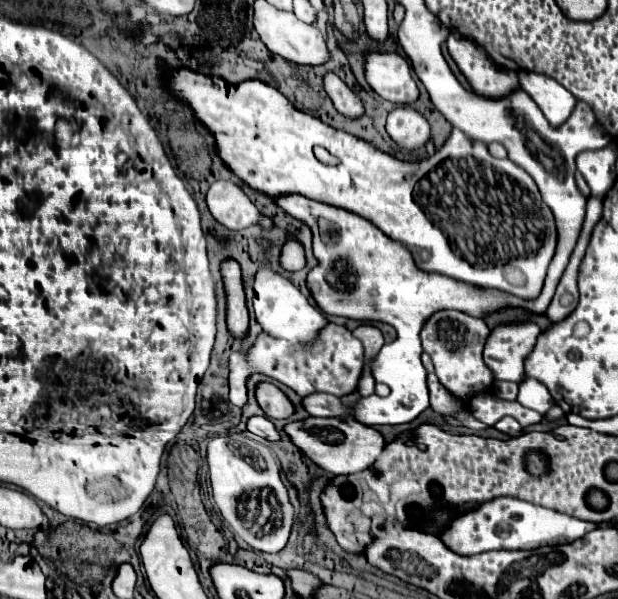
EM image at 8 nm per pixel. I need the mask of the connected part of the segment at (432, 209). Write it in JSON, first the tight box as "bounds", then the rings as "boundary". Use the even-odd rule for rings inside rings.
{"bounds":[169,69,557,299],"boundary":[[[175,69],[171,73],[171,79],[169,79],[169,87],[173,91],[173,95],[185,103],[191,105],[191,109],[195,111],[195,115],[201,119],[203,125],[207,125],[207,129],[215,135],[215,145],[217,145],[217,151],[221,155],[221,159],[229,165],[229,169],[239,177],[243,179],[249,187],[269,195],[269,197],[283,197],[283,195],[291,195],[291,193],[299,193],[299,195],[305,195],[309,199],[315,199],[315,201],[321,201],[321,203],[327,203],[327,205],[335,205],[335,207],[341,207],[341,209],[347,209],[351,213],[357,213],[361,217],[365,217],[367,221],[371,221],[373,225],[377,225],[389,239],[393,241],[401,241],[403,245],[411,247],[413,251],[419,253],[419,257],[423,259],[425,263],[425,269],[429,271],[437,271],[437,273],[443,273],[443,275],[449,275],[453,279],[461,279],[461,281],[467,281],[467,283],[475,283],[479,287],[491,287],[491,289],[501,289],[501,291],[507,291],[507,293],[513,293],[521,299],[533,299],[539,295],[541,287],[543,287],[543,279],[547,275],[547,267],[555,255],[555,247],[557,247],[557,227],[555,227],[555,221],[553,221],[553,213],[551,209],[541,201],[541,195],[539,195],[539,189],[535,185],[535,181],[527,175],[527,171],[523,171],[519,165],[515,165],[513,161],[509,159],[495,159],[489,151],[487,151],[487,145],[485,143],[473,143],[471,139],[467,139],[459,129],[453,129],[451,135],[447,137],[447,141],[443,143],[443,147],[439,151],[435,151],[435,155],[423,159],[421,163],[419,161],[399,161],[395,157],[391,157],[389,153],[383,153],[381,149],[373,147],[371,143],[363,141],[363,139],[357,139],[355,135],[351,133],[345,133],[345,131],[339,131],[339,129],[333,129],[329,125],[325,125],[321,119],[313,117],[313,115],[307,115],[299,109],[293,107],[293,103],[281,95],[277,89],[269,87],[267,83],[263,81],[243,81],[239,85],[229,85],[225,83],[221,77],[207,77],[207,75],[201,75],[201,73],[195,73],[195,71],[189,71],[189,69]],[[313,147],[325,147],[331,155],[339,157],[341,163],[339,165],[325,165],[321,163],[315,155],[313,155]]]}

